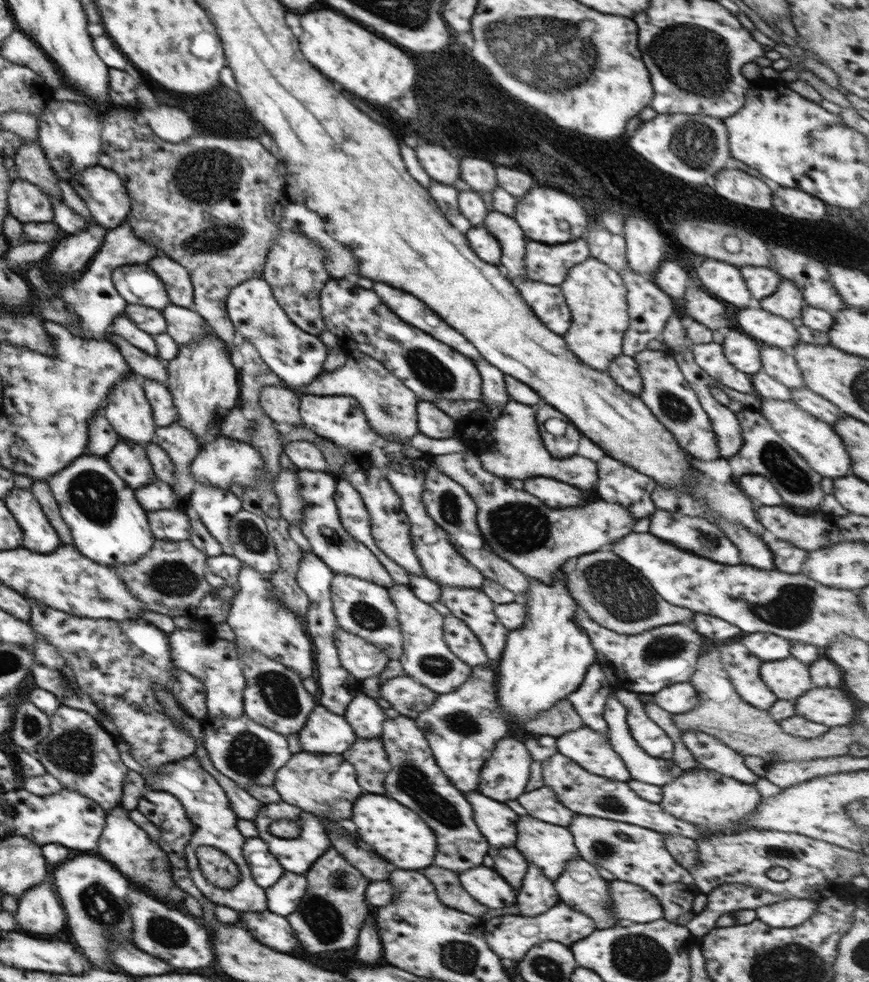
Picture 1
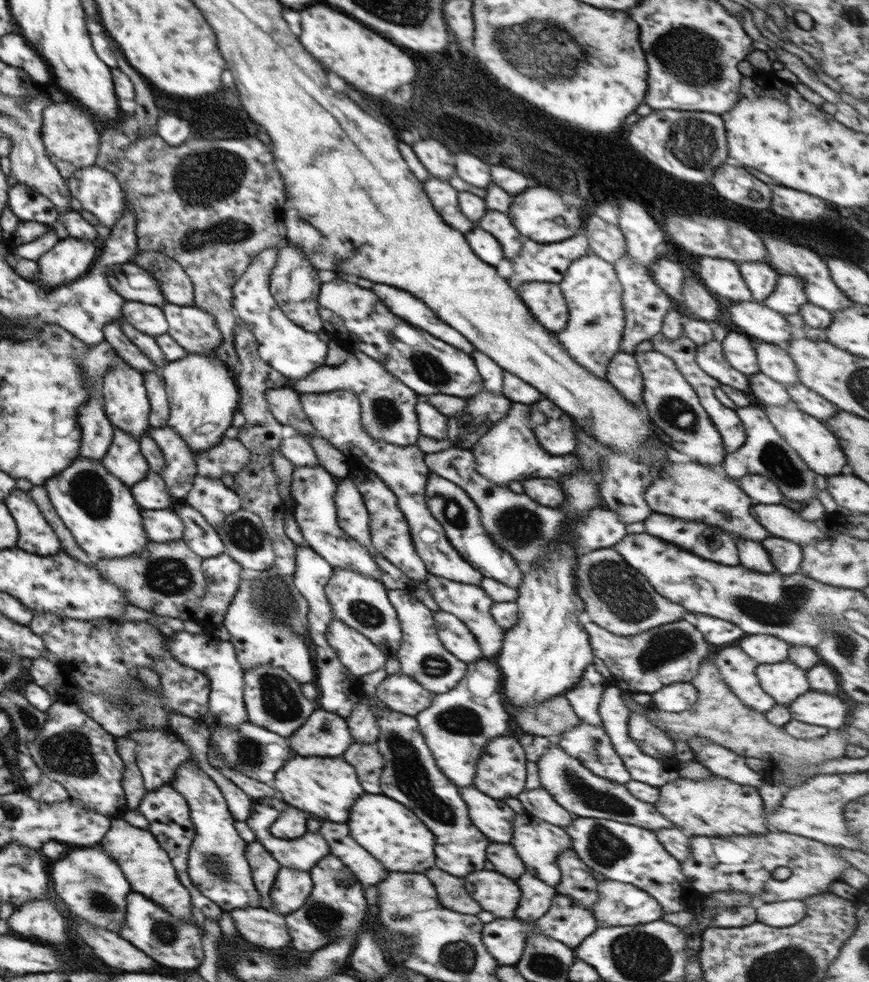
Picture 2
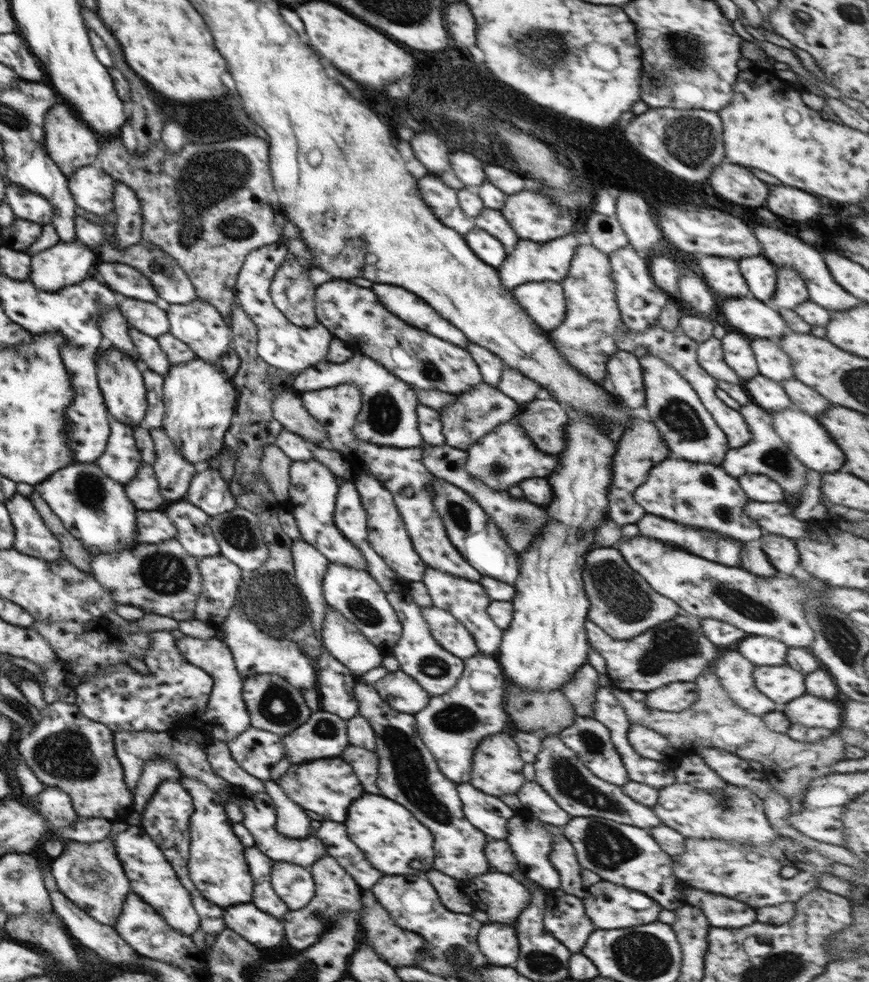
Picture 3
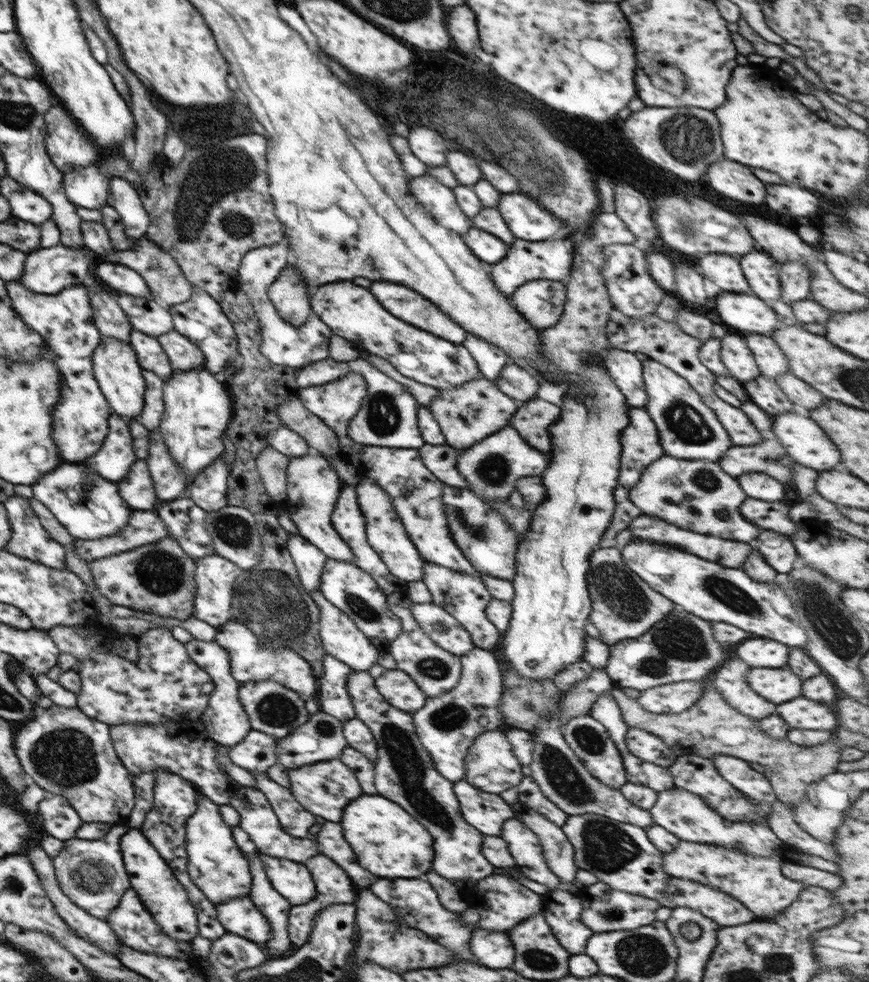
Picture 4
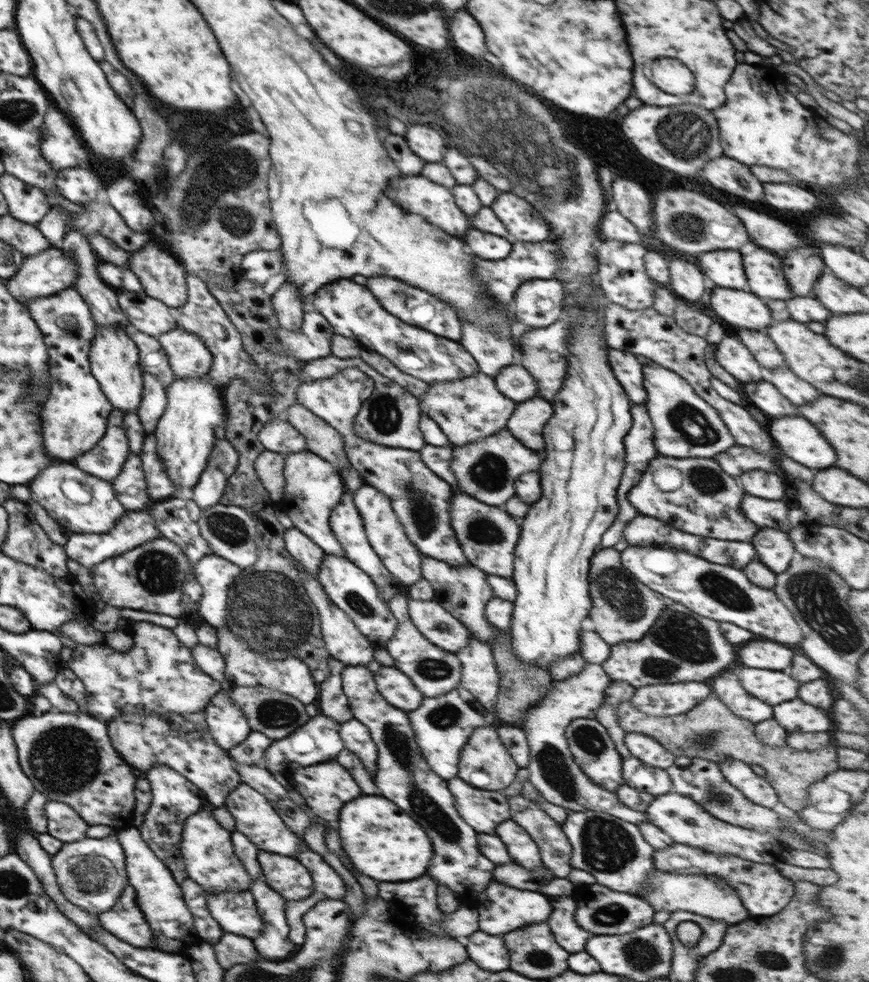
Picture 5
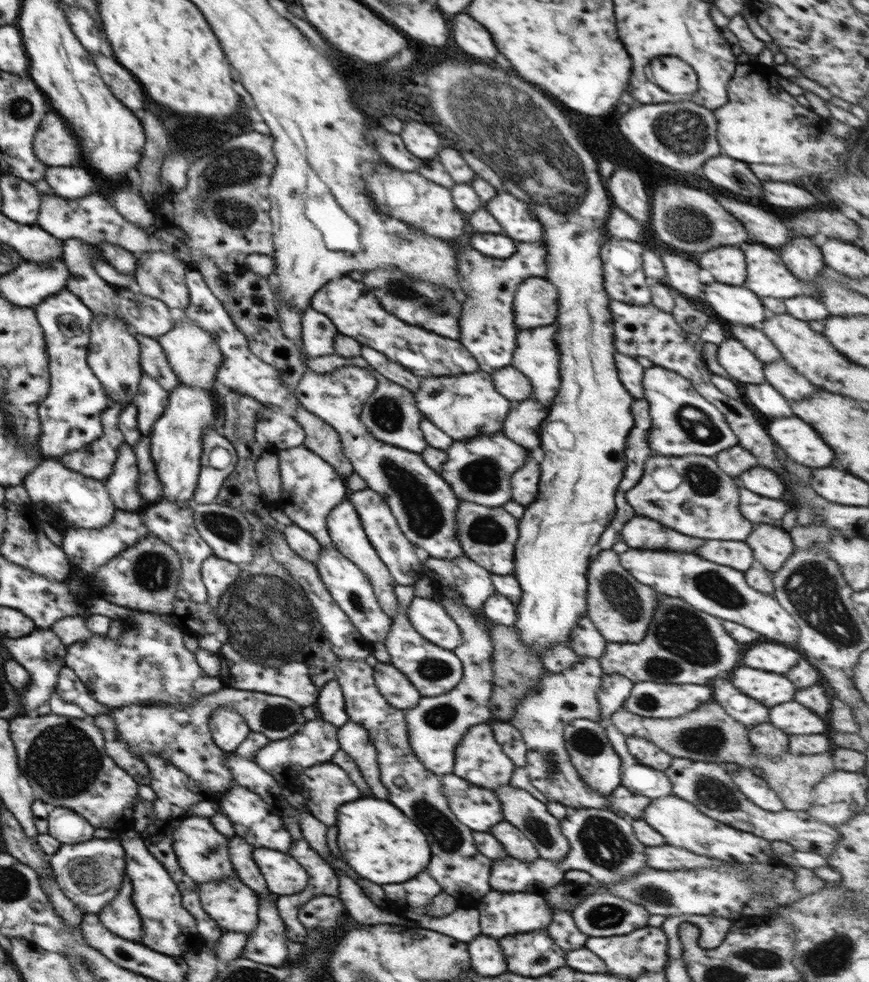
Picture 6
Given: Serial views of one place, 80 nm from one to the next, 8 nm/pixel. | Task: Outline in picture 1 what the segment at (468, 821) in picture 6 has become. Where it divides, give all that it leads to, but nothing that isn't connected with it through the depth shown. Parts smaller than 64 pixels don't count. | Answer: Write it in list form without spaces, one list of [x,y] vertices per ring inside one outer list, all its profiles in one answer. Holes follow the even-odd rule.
[[[480,791],[464,794],[468,803],[472,805],[474,820],[484,834],[484,838],[492,846],[512,846],[516,844],[516,826],[518,814],[514,813],[505,803],[498,803],[495,799],[484,796]]]

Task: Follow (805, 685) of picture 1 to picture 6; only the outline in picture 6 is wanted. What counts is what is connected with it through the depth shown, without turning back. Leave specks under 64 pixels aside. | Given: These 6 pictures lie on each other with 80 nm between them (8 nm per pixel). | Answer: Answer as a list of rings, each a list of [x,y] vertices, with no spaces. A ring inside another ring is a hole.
[[[748,666],[736,668],[732,672],[732,682],[742,694],[762,702],[768,708],[782,702],[790,702],[796,694],[794,684],[786,676],[768,674],[764,670],[752,670]]]

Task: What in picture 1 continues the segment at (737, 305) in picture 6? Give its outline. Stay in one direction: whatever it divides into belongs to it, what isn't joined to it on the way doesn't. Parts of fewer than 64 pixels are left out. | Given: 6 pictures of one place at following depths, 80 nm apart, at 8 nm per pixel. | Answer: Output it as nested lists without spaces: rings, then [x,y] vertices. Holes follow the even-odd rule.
[[[744,308],[736,312],[738,326],[760,344],[770,344],[778,349],[792,348],[798,345],[800,334],[794,330],[794,324],[781,316],[768,314],[763,308]]]

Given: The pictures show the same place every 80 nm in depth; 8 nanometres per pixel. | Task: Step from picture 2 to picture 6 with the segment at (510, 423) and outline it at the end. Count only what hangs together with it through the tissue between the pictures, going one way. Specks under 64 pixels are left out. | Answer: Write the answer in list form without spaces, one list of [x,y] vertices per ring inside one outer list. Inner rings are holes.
[[[501,430],[465,441],[453,441],[446,451],[448,462],[439,475],[450,485],[456,498],[488,507],[502,507],[513,499],[510,476],[526,464],[527,454],[530,453],[530,450],[510,440]]]

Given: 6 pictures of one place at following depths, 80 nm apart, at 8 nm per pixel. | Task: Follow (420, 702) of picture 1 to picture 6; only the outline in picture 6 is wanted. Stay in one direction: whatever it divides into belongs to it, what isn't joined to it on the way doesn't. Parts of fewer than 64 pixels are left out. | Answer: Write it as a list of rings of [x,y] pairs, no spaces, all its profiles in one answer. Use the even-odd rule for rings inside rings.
[[[378,661],[373,677],[380,694],[394,708],[405,711],[414,708],[422,697],[408,678],[391,663]]]

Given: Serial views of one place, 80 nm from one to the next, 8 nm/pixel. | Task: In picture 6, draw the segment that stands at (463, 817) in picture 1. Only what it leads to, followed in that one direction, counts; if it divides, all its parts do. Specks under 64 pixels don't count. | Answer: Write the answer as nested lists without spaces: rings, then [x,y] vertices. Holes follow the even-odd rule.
[[[337,659],[335,678],[341,686],[349,720],[362,725],[368,731],[371,743],[377,750],[382,782],[390,792],[390,802],[396,808],[400,808],[408,818],[412,818],[412,822],[416,822],[420,830],[424,830],[428,844],[432,848],[432,860],[426,870],[432,874],[432,878],[438,880],[444,892],[456,898],[462,896],[480,898],[490,890],[488,874],[492,860],[476,850],[476,844],[472,842],[470,834],[472,830],[468,830],[468,826],[452,818],[454,814],[448,810],[448,801],[440,792],[438,775],[430,772],[411,749],[405,710],[388,704],[375,685],[373,674],[374,668],[365,660]]]

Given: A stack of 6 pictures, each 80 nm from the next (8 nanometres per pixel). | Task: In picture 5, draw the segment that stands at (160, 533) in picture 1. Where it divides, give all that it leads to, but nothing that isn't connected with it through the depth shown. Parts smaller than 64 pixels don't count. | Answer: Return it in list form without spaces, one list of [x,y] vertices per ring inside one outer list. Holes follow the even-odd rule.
[[[126,511],[110,531],[98,534],[71,533],[63,547],[69,558],[76,560],[76,562],[89,568],[90,572],[92,572],[94,566],[100,564],[100,562],[104,562],[107,558],[118,556],[127,550],[132,550],[137,546],[143,545],[144,542],[160,537],[162,536],[156,528],[155,518],[151,513]]]

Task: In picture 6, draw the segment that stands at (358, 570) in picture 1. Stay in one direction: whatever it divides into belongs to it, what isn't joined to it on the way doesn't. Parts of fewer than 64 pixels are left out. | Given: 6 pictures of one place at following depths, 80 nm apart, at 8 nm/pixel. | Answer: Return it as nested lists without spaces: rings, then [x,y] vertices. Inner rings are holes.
[[[303,445],[275,451],[280,461],[280,478],[282,481],[281,500],[286,503],[285,513],[293,524],[307,530],[322,547],[333,546],[327,529],[327,516],[350,493],[344,478],[340,477],[332,466],[320,456]]]

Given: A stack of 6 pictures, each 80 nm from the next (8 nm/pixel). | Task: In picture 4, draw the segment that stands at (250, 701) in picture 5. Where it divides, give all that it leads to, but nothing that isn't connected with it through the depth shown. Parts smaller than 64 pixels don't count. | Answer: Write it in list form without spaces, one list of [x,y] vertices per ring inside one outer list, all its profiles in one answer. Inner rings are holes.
[[[273,680],[246,682],[241,683],[241,686],[239,699],[248,715],[252,730],[259,730],[279,740],[288,736],[298,726],[302,726],[311,717],[304,706],[305,700],[297,692],[288,690]]]

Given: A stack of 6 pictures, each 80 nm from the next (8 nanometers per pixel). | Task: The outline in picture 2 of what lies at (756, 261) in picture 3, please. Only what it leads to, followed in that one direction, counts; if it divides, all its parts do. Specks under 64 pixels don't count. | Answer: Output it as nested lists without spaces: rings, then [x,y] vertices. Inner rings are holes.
[[[742,262],[740,272],[742,272],[754,300],[758,300],[758,302],[766,300],[774,292],[778,274],[768,264],[764,264],[764,262]]]

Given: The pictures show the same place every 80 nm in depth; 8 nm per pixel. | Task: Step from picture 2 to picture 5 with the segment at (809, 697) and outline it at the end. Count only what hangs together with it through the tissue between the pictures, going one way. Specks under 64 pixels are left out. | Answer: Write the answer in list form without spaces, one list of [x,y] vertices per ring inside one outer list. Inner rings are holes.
[[[798,698],[792,702],[782,702],[782,704],[774,706],[773,717],[788,732],[796,732],[796,730],[826,732],[832,726],[832,720],[824,710],[820,710],[816,706],[808,706]]]

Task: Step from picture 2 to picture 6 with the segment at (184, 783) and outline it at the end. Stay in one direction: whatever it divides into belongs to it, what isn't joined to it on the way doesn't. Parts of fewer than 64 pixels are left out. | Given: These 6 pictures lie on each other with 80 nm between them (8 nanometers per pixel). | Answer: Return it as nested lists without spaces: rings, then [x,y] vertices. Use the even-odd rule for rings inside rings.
[[[198,816],[186,818],[172,834],[172,845],[174,845],[178,865],[184,874],[197,884],[218,882],[224,878],[238,878],[228,856],[228,846],[226,846],[228,840],[222,834],[218,834],[210,822],[210,818]]]

